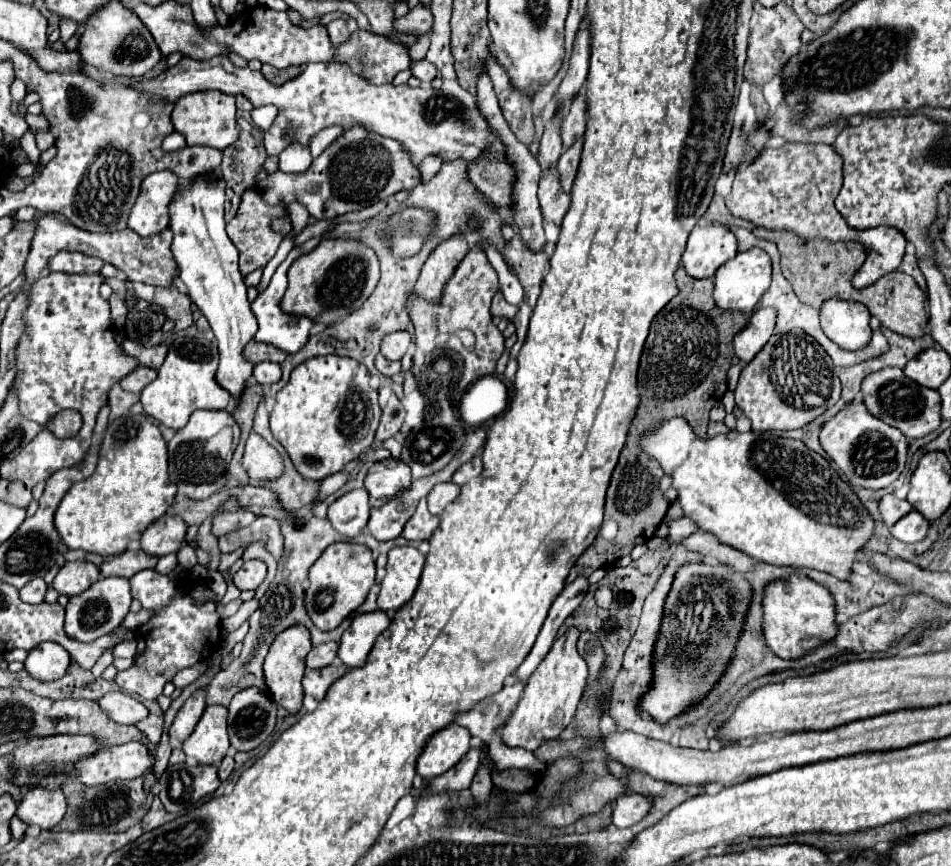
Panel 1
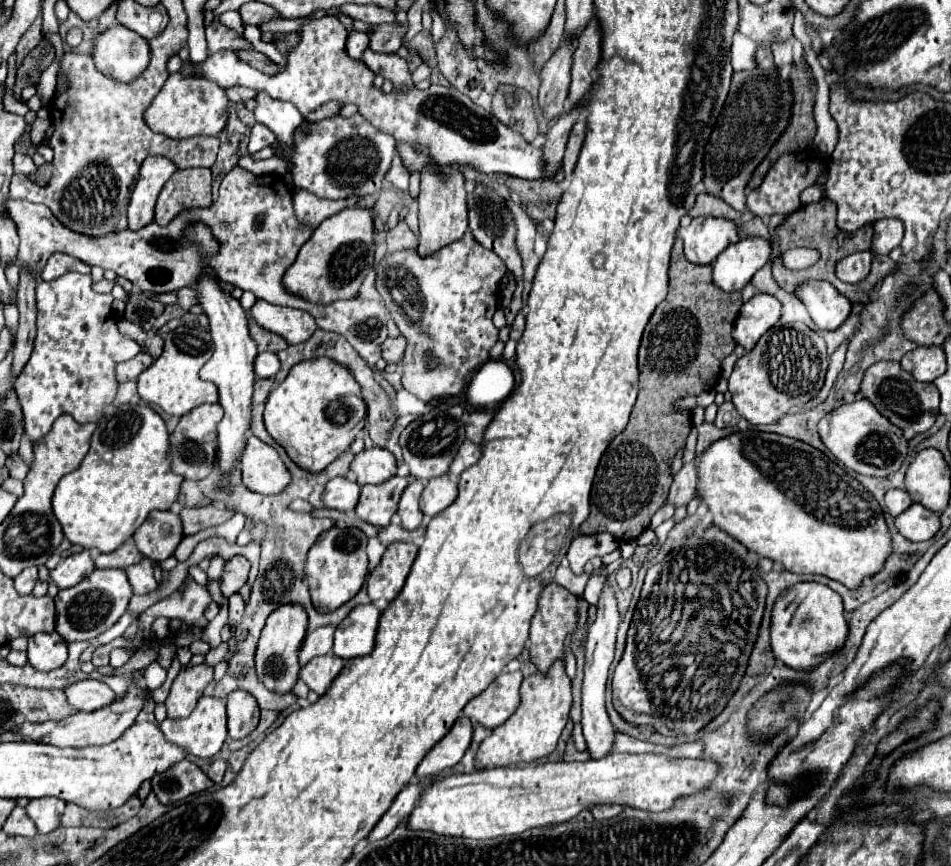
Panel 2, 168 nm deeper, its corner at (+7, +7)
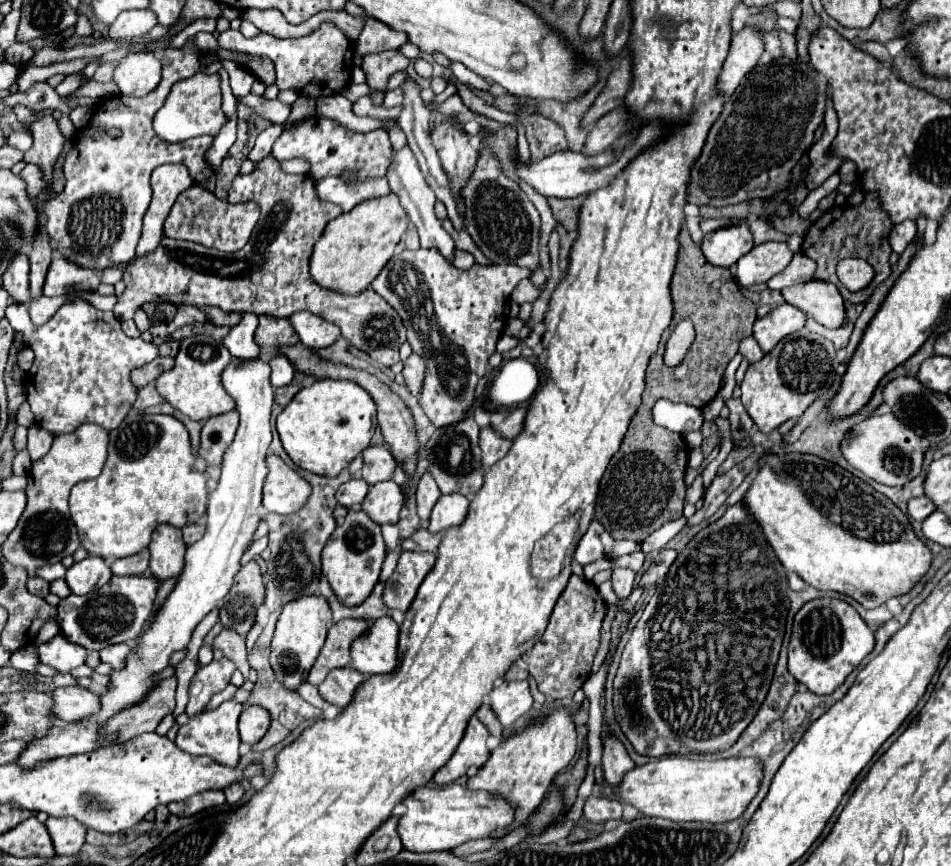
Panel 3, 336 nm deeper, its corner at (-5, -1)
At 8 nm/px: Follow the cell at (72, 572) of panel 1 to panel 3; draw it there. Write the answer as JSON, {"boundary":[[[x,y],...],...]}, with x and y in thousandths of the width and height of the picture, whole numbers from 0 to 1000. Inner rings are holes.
{"boundary":[[[93,641],[88,648],[78,650],[69,662],[69,673],[78,687],[93,687],[114,672],[118,666],[107,643]]]}

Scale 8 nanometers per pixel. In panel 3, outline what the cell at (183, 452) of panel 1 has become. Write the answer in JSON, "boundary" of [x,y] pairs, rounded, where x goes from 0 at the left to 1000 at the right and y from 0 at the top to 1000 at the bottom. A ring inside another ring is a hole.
{"boundary":[[[248,475],[221,482],[212,493],[208,528],[212,528],[219,535],[219,539],[231,539],[233,525],[238,516],[244,512],[248,495],[250,495]]]}

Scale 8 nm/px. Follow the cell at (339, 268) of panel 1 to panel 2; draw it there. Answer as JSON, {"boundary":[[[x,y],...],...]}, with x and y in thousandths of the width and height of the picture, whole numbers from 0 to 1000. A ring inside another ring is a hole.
{"boundary":[[[374,237],[339,255],[303,308],[299,331],[309,341],[341,352],[353,345],[374,343],[393,304],[393,251],[395,244],[391,239]]]}

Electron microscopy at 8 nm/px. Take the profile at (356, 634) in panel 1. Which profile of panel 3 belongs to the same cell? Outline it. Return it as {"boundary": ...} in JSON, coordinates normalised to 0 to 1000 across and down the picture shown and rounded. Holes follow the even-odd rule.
{"boundary":[[[412,712],[391,717],[387,729],[370,740],[370,770],[383,779],[410,777],[416,770],[419,719]]]}

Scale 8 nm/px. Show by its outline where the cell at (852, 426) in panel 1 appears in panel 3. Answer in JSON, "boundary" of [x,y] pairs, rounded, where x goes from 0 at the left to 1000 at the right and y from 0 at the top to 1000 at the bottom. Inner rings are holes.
{"boundary":[[[938,477],[915,479],[906,488],[898,491],[883,514],[883,521],[896,539],[936,562],[948,562],[957,553],[961,553],[967,546],[972,530],[967,505],[957,493],[946,488]]]}

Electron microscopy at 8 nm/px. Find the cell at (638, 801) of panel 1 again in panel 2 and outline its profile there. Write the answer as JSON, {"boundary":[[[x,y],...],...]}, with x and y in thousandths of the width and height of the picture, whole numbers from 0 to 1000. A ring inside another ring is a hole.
{"boundary":[[[644,927],[644,930],[627,930],[627,932],[623,932],[620,936],[623,936],[623,941],[625,941],[627,948],[629,948],[629,946],[635,948],[635,946],[648,943],[648,941],[654,936],[654,932],[648,930],[648,927]]]}

